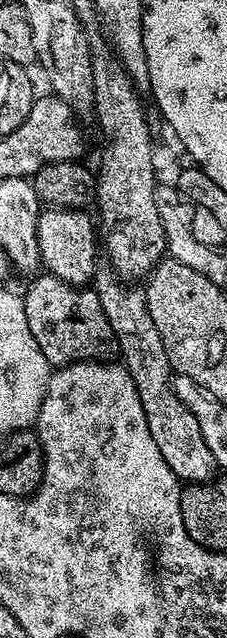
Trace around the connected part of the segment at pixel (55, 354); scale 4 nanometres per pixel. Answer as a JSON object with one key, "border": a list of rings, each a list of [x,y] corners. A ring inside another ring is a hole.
{"border":[[[47,272],[41,273],[36,277],[40,276],[41,278],[36,278],[29,284],[28,291],[23,291],[22,297],[24,300],[24,307],[26,308],[26,324],[30,324],[30,332],[33,334],[34,340],[38,340],[38,348],[42,348],[42,356],[46,356],[48,363],[54,368],[59,368],[62,366],[68,366],[72,362],[106,362],[115,359],[118,354],[115,334],[113,329],[110,328],[110,323],[106,318],[106,313],[102,310],[102,303],[96,295],[95,290],[82,286],[71,286],[62,280],[58,280],[55,276]]]}

